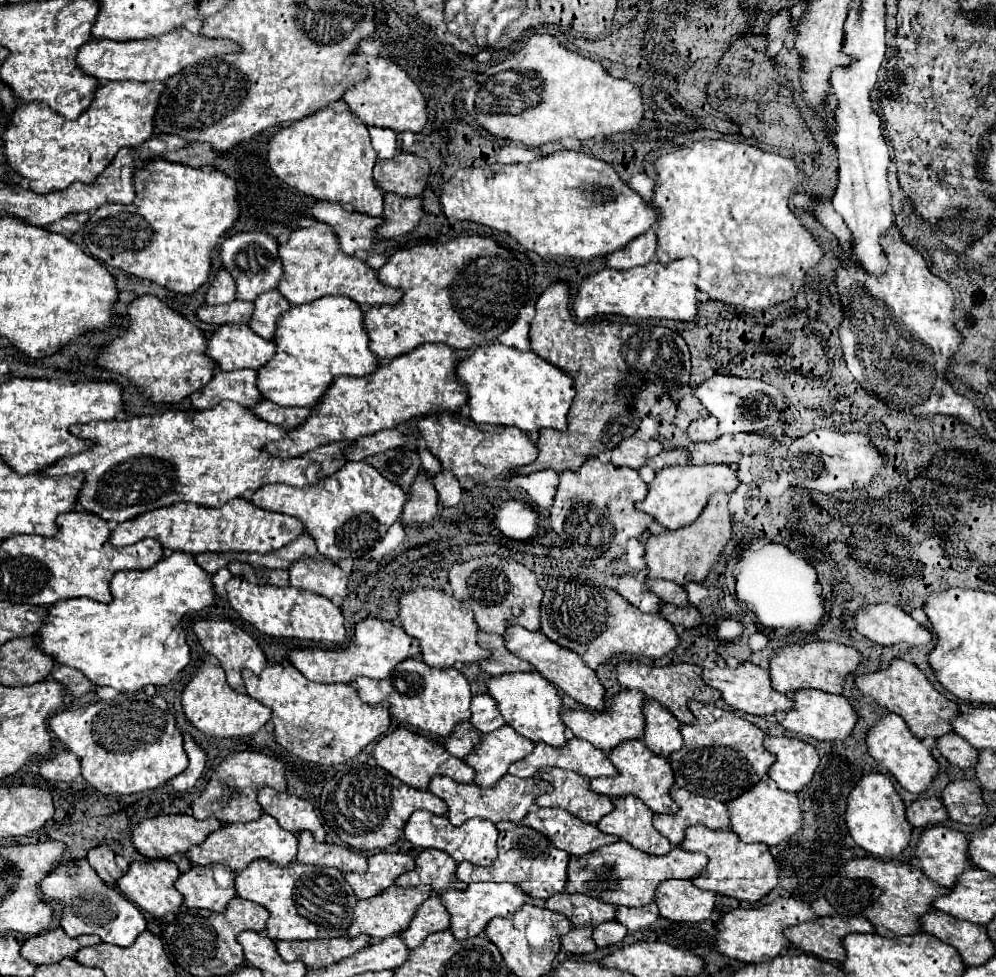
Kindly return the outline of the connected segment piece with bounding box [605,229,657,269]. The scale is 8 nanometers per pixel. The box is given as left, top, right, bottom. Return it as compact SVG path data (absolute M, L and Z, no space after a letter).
M649 229L643 235L629 241L623 249L609 253L605 259L607 259L607 267L611 269L631 269L651 263L655 259L655 251L657 251L655 231Z

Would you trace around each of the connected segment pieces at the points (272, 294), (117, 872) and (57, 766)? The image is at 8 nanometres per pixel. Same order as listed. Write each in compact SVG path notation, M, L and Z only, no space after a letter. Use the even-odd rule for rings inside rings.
M277 289L267 291L263 295L259 295L255 301L255 311L251 315L251 321L247 323L251 327L253 333L257 333L263 339L271 339L271 333L275 331L275 323L277 319L283 315L283 311L287 311L291 305L287 303L285 297L281 297L281 293Z
M93 847L93 849L89 849L87 851L87 861L107 885L113 885L123 875L123 871L115 863L113 851L107 849L107 847Z
M59 751L49 759L39 761L39 775L49 781L73 781L81 775L81 763L71 751Z

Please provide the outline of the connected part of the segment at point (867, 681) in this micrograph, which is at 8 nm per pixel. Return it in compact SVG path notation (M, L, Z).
M893 659L889 669L881 669L881 671L867 673L867 675L857 675L855 685L865 695L871 695L881 707L903 717L909 731L919 739L925 739L925 737L939 739L941 735L953 731L951 719L959 713L957 703L945 699L945 695L941 695L937 689L933 689L933 685L927 681L927 677L909 661Z

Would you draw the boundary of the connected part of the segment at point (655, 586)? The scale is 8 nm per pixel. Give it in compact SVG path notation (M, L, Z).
M649 579L645 581L645 587L659 595L659 599L665 599L667 603L677 603L677 605L685 605L687 601L687 591L685 587L673 583L673 581L665 581L665 579Z

